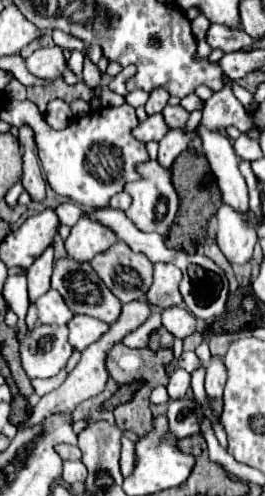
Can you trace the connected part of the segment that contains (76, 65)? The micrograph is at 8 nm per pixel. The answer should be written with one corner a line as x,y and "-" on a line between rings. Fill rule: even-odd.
74,51
70,53
70,59
68,59
68,69
74,73
74,75
82,75
82,65
84,65
84,55

